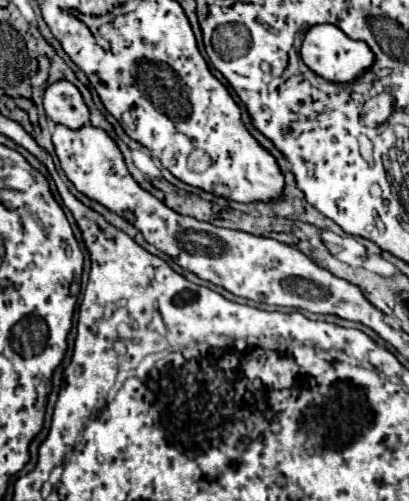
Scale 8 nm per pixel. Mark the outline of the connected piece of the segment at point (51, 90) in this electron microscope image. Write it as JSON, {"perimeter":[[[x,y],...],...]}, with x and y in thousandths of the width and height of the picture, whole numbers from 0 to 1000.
{"perimeter":[[[139,162],[110,182],[110,226],[130,246],[169,257],[198,257],[218,250],[218,218],[183,170],[169,162]]]}

